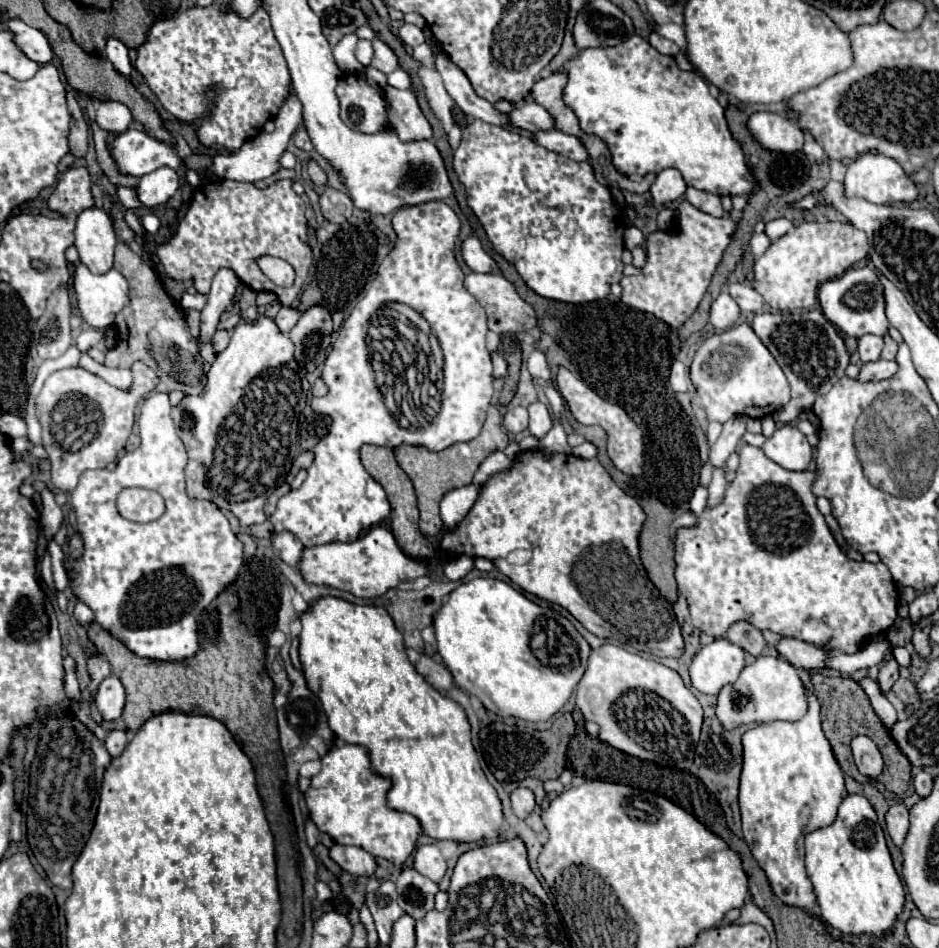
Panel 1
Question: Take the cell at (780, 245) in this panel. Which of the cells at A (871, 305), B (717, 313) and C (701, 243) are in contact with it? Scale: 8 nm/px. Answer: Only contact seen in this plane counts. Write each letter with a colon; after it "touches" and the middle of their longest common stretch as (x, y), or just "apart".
A: touches (837, 278)
B: apart
C: apart

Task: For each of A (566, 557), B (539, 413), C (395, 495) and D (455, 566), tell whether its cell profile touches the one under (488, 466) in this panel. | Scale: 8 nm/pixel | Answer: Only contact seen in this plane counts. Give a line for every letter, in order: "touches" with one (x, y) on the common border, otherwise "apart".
A: touches (496, 472)
B: apart
C: apart
D: apart

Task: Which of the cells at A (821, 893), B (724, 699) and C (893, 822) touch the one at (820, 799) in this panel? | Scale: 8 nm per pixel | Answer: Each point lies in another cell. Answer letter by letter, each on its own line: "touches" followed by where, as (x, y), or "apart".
A: touches (809, 879)
B: touches (785, 720)
C: apart

